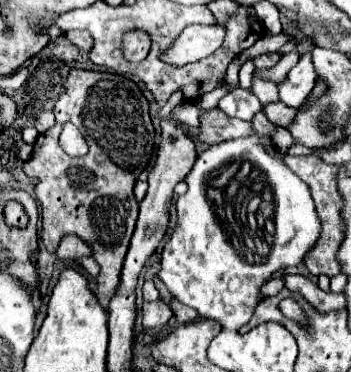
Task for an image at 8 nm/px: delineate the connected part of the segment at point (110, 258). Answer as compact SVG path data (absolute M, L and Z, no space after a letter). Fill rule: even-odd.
M72 68L68 74L68 80L64 82L66 92L56 100L54 114L56 124L38 136L30 160L24 162L24 174L28 178L36 178L36 200L40 204L42 212L42 229L40 238L48 251L55 253L60 243L60 238L66 234L76 234L92 248L92 258L100 264L100 274L96 276L96 292L100 306L108 310L108 302L116 294L120 286L120 270L124 256L128 252L128 244L134 232L134 222L138 216L138 204L132 194L134 180L144 170L144 166L150 162L154 152L154 126L148 116L148 100L142 96L136 82L114 74L114 72L96 72L96 70L80 70ZM66 122L72 122L80 128L84 138L88 138L90 152L82 158L72 158L64 154L64 150L58 144L60 130Z

